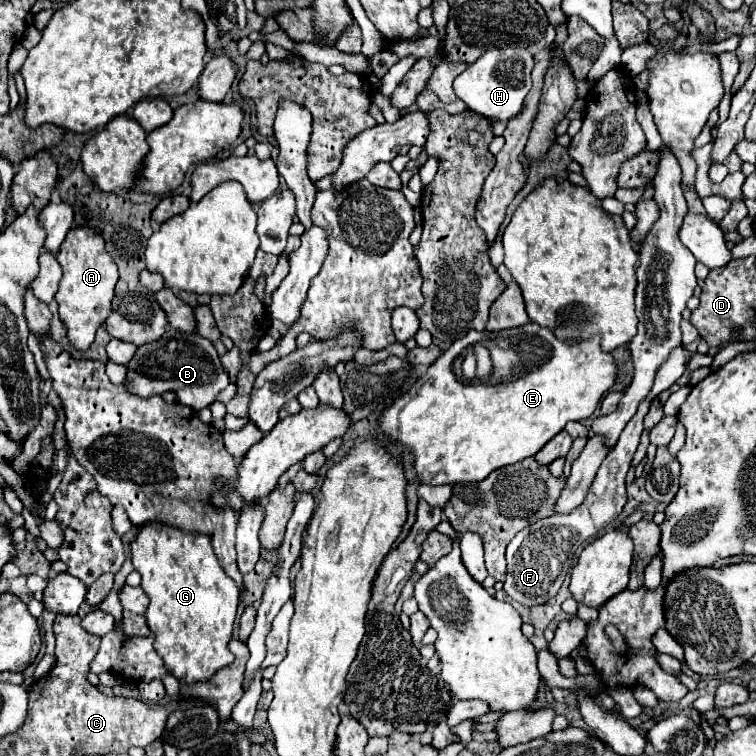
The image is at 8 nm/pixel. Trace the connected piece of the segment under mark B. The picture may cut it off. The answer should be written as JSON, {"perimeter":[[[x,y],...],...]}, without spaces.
{"perimeter":[[[172,327],[166,329],[160,341],[140,345],[132,361],[128,361],[126,369],[128,373],[124,385],[128,393],[138,397],[152,397],[174,391],[176,395],[180,395],[180,403],[192,407],[194,411],[210,407],[216,395],[228,385],[228,373],[224,373],[212,341],[200,337],[198,333],[184,333]]]}

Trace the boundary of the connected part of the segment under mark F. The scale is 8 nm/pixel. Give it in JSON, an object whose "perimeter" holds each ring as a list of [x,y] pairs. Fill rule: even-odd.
{"perimeter":[[[680,345],[680,347],[672,349],[670,357],[656,371],[656,377],[654,377],[654,383],[652,383],[652,389],[650,389],[648,397],[644,397],[644,401],[638,405],[638,411],[634,413],[634,417],[628,421],[628,425],[620,433],[618,443],[614,445],[614,449],[602,461],[602,465],[598,469],[598,475],[596,475],[584,503],[580,507],[576,507],[570,515],[552,515],[552,517],[536,521],[534,525],[528,525],[526,529],[518,531],[516,537],[508,543],[508,547],[506,547],[508,577],[504,581],[504,591],[514,601],[518,601],[520,605],[526,605],[526,607],[534,607],[534,605],[542,605],[550,597],[554,597],[558,593],[564,577],[568,575],[568,571],[572,567],[574,553],[586,541],[592,541],[598,531],[602,531],[610,521],[614,521],[622,513],[622,507],[626,503],[626,483],[624,483],[624,479],[626,479],[626,473],[630,469],[632,455],[638,447],[640,435],[644,431],[642,419],[648,413],[650,401],[654,397],[658,397],[660,391],[664,391],[672,383],[676,383],[678,377],[682,377],[684,371],[686,371],[686,359],[684,359],[684,347]]]}

